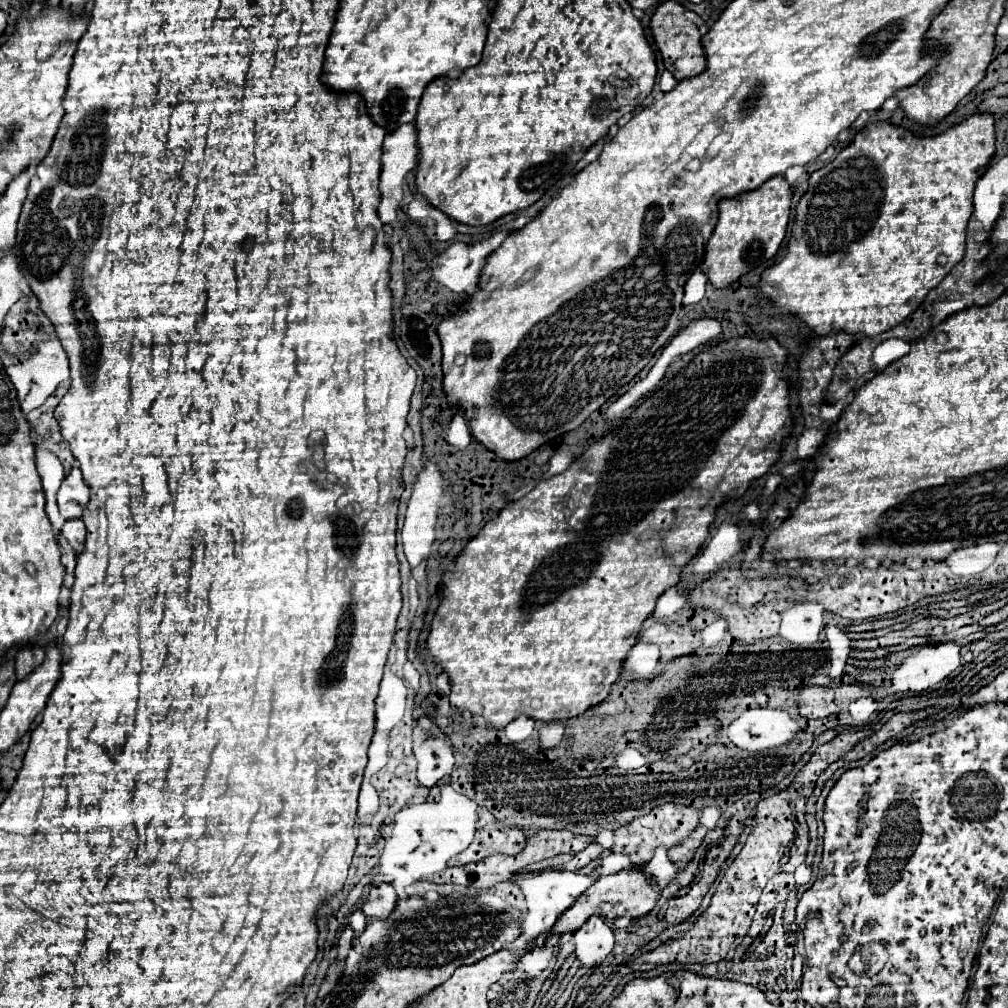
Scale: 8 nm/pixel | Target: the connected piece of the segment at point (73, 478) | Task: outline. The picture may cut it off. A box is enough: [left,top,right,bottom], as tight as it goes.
[57,466,89,520]

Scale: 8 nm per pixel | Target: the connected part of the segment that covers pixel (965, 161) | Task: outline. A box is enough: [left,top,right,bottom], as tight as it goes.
[759,112,995,336]

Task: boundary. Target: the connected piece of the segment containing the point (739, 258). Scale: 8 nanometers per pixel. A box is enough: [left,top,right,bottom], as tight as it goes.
[703,176,793,288]

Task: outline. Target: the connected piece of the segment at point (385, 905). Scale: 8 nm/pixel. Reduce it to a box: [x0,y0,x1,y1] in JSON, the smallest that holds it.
[363,884,397,918]

